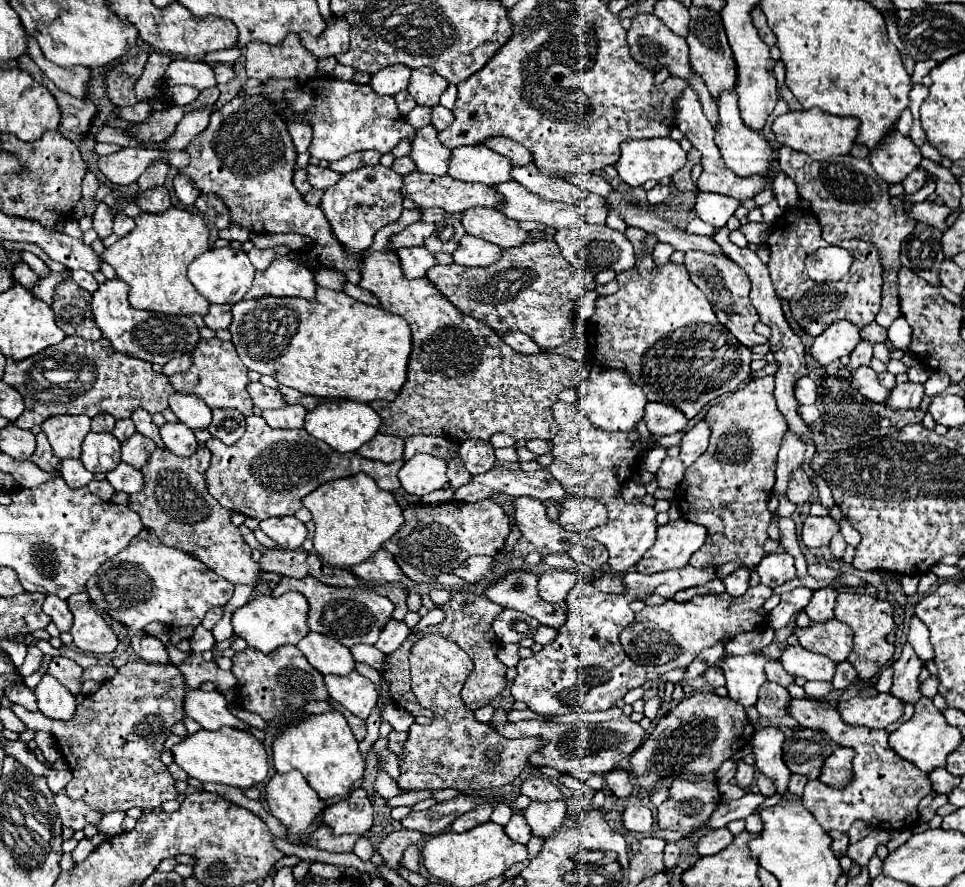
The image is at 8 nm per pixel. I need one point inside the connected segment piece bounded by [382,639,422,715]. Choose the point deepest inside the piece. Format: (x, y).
(396, 671)

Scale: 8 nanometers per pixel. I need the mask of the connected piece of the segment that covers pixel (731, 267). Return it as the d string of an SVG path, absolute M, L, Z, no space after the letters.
M688 251L684 253L684 265L690 273L690 279L698 285L698 289L702 289L708 297L708 301L712 303L712 309L718 317L718 321L746 347L754 347L754 345L764 345L768 339L760 337L754 333L754 325L758 323L758 313L750 303L750 279L746 275L746 271L736 265L732 259L724 257L716 257L710 253L700 253L700 251Z

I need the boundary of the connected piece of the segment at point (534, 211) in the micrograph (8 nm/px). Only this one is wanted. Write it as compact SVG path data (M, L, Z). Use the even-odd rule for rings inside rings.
M516 181L494 185L494 189L502 197L500 211L516 221L540 221L552 229L580 227L584 223L584 213L576 205L544 201Z

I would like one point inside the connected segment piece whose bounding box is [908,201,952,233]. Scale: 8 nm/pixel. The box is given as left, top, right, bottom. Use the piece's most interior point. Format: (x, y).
(935, 215)

